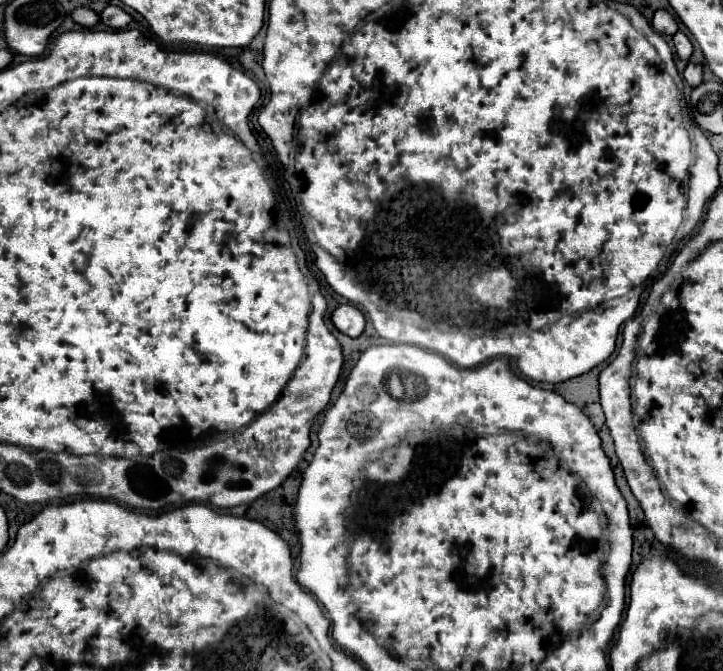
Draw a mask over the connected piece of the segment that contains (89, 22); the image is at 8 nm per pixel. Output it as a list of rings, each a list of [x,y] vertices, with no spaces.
[[[76,8],[72,12],[72,18],[74,18],[74,22],[78,22],[84,28],[94,28],[96,22],[100,20],[98,14],[94,10],[90,10],[90,8]]]

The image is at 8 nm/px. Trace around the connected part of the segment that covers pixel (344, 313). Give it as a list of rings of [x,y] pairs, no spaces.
[[[352,304],[338,306],[332,312],[332,322],[342,334],[346,334],[350,338],[358,338],[362,334],[362,330],[364,330],[364,324],[366,324],[362,312]]]

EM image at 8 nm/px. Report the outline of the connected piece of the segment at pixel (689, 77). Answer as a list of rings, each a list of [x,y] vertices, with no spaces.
[[[688,62],[686,70],[684,70],[684,78],[686,82],[696,88],[698,84],[702,84],[702,66],[700,64],[694,64],[694,62]]]

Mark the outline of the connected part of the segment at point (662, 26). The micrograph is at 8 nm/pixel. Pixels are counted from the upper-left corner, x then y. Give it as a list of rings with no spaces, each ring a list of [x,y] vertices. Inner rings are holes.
[[[656,10],[654,18],[652,18],[652,24],[654,24],[654,28],[656,28],[660,34],[668,34],[668,36],[676,34],[676,30],[678,30],[676,20],[674,20],[672,14],[666,12],[666,10]]]

